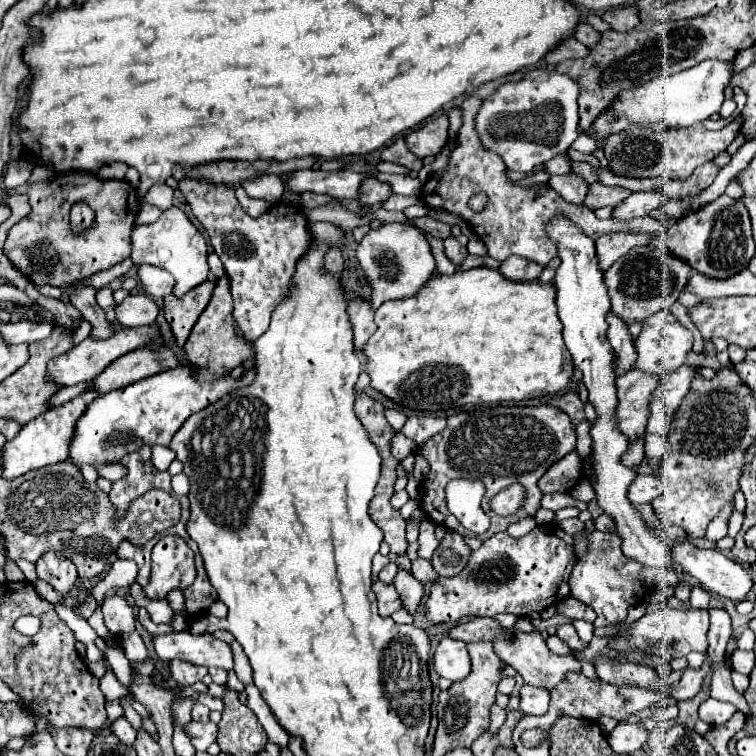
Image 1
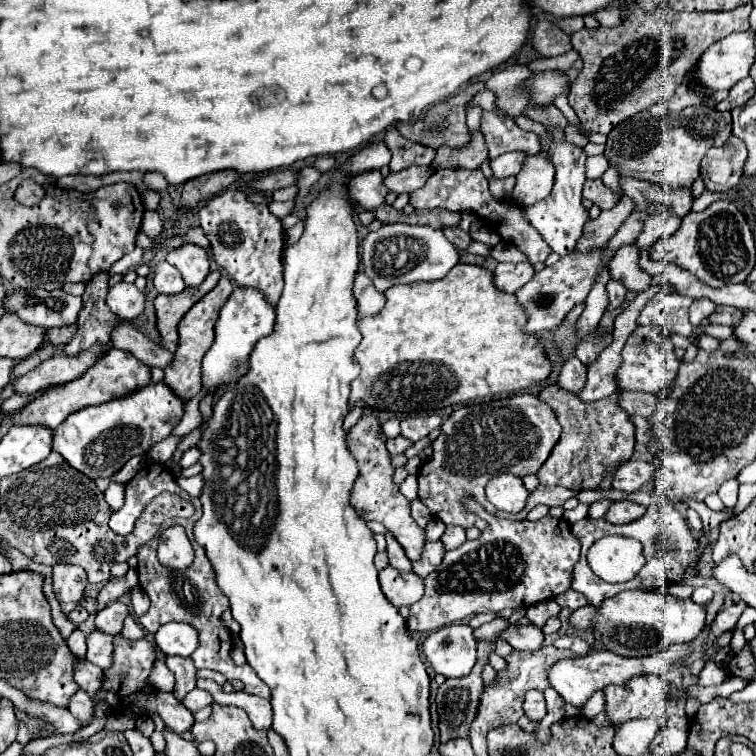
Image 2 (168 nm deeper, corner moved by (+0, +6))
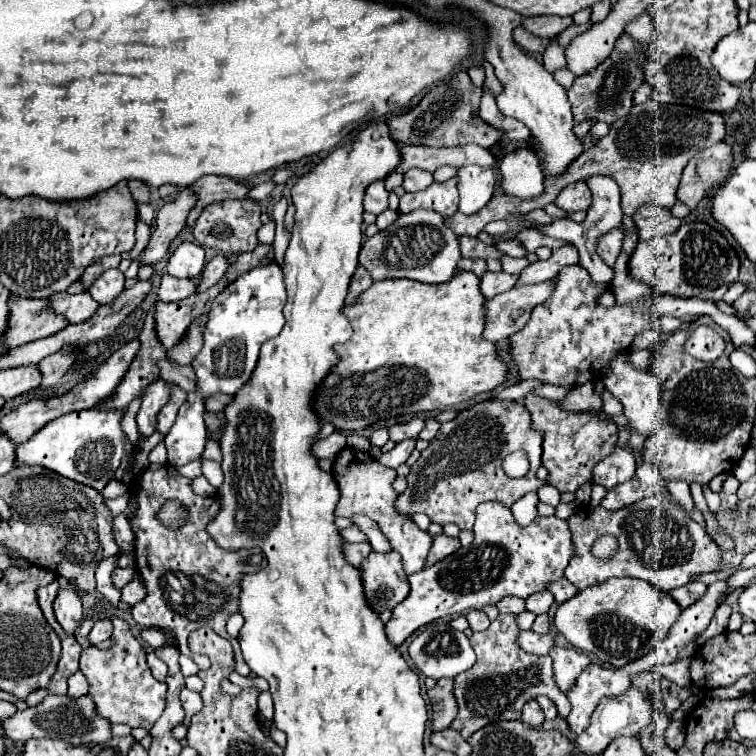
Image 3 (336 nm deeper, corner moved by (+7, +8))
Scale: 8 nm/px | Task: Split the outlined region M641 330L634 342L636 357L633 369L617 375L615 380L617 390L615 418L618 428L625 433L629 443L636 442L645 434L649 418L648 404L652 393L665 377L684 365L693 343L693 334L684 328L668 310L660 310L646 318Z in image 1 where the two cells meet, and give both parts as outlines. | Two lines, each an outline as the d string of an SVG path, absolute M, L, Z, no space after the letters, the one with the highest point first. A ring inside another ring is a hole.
M668 310L655 312L643 321L642 332L634 342L635 361L633 369L641 370L661 380L686 362L687 353L691 352L693 334L684 328Z
M637 369L617 375L615 418L618 428L625 433L629 443L636 442L645 434L649 418L648 404L661 381Z

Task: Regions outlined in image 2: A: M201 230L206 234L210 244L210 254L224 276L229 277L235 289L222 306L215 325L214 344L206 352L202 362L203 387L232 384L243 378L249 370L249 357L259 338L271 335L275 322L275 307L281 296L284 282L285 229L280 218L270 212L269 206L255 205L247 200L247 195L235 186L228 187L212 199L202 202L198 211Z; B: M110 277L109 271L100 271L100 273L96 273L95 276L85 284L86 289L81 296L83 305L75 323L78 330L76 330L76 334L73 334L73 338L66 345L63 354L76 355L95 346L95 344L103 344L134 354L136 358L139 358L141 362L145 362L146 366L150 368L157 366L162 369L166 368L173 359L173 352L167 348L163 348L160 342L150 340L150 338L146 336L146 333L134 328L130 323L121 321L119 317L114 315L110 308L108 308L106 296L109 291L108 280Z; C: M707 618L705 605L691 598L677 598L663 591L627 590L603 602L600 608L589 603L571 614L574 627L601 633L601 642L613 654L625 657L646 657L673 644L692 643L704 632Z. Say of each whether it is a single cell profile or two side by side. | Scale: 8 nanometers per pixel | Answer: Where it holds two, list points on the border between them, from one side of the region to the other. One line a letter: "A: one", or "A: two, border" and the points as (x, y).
A: two, border (235, 289), (256, 289), (274, 307)
B: two, border (119, 319), (109, 332), (110, 344)
C: one

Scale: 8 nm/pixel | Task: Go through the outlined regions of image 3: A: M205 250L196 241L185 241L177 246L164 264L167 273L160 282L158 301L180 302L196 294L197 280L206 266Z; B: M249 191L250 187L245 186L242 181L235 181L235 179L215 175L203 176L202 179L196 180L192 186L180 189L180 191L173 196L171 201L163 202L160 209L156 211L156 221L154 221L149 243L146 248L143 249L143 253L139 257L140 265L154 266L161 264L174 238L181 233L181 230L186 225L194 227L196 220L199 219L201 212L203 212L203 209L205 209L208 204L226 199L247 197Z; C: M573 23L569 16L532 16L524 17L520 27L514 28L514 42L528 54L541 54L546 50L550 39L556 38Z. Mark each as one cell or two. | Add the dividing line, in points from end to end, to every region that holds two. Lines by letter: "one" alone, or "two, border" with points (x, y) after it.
A: two, border (166, 273), (177, 278), (193, 278), (196, 280)
B: two, border (190, 187), (189, 189), (195, 196), (195, 203), (188, 211), (185, 220), (186, 224)
C: two, border (520, 27), (524, 27), (535, 36), (549, 39)

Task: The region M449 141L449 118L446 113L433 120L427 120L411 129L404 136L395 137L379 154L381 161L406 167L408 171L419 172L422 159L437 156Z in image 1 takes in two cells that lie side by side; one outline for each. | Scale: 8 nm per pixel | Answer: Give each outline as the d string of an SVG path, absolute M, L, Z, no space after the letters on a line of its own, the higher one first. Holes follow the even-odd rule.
M446 113L404 134L408 149L418 158L437 156L449 141L449 118Z
M404 136L395 137L393 141L381 148L379 154L381 161L393 162L393 164L406 167L408 171L419 172L423 168L422 158L410 152Z

